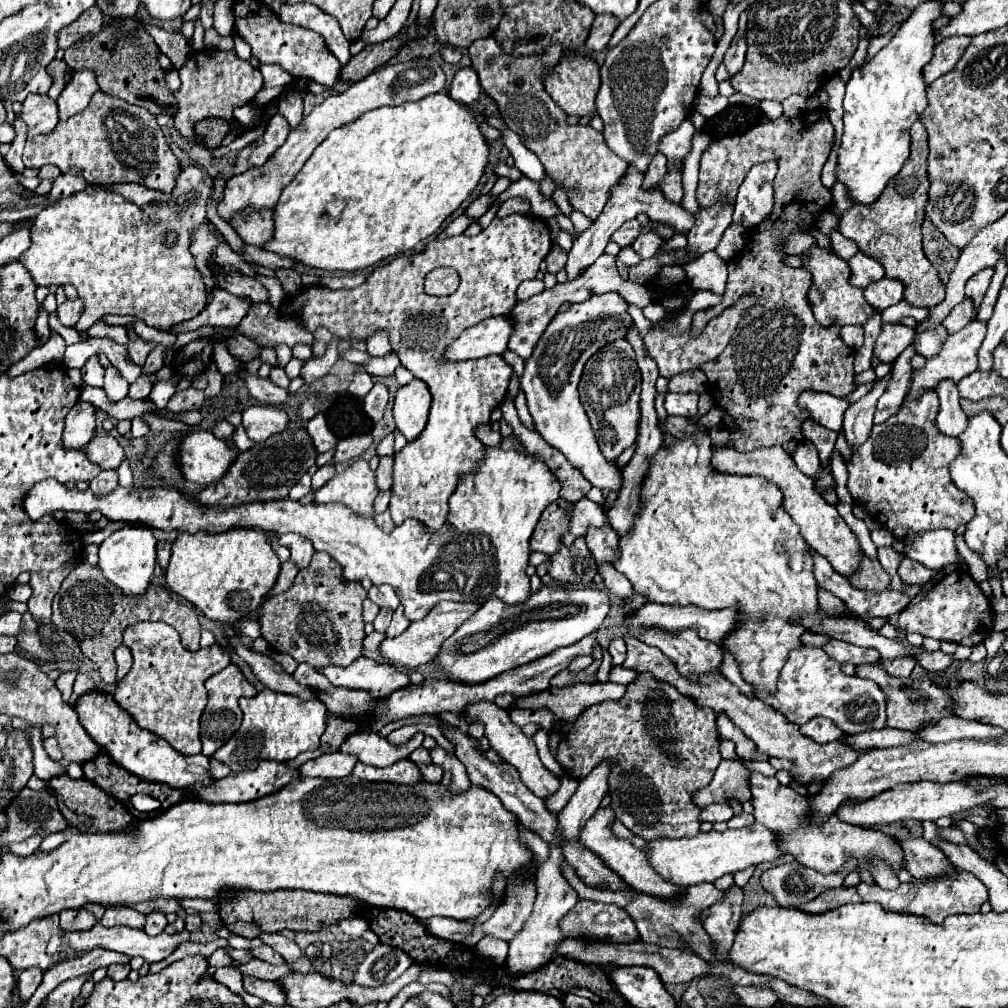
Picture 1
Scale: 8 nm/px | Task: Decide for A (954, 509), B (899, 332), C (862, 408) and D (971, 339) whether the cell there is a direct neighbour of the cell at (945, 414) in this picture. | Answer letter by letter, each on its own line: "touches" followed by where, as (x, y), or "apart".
A: touches (936, 417)
B: apart
C: apart
D: touches (946, 378)

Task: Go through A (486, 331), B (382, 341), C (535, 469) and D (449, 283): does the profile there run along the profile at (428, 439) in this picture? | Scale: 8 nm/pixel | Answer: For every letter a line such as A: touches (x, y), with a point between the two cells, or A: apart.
A: touches (460, 335)
B: touches (386, 334)
C: touches (447, 500)
D: touches (439, 268)

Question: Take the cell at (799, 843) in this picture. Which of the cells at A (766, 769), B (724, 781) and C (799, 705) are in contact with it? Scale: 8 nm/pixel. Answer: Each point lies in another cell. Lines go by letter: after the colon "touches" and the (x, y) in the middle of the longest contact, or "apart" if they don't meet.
A: touches (763, 774)
B: touches (749, 786)
C: apart

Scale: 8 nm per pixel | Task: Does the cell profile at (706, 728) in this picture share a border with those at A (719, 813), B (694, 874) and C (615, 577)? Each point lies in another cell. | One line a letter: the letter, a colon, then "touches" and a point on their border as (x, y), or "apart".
A: touches (700, 815)
B: touches (675, 837)
C: apart

